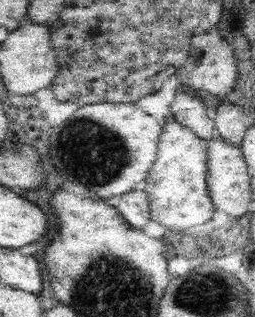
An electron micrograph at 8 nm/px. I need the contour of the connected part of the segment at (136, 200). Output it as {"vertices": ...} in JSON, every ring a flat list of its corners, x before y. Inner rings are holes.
{"vertices":[[95,99,54,130,50,136,50,156,64,182,81,184,101,200,121,196,117,206,120,214,130,226,142,229,151,219,149,200,146,191,138,192,135,187,140,181,146,181,154,166,162,131,164,126,134,102]]}

